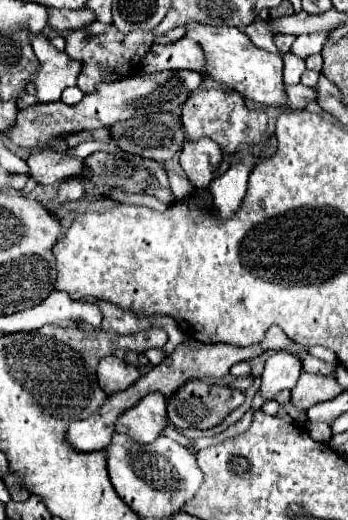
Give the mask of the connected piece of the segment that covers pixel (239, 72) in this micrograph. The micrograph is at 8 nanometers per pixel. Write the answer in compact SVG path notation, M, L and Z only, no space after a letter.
M188 24L186 26L186 36L196 40L204 54L206 54L206 74L212 76L214 80L238 90L242 96L252 98L254 102L268 104L268 106L280 106L284 104L284 82L282 82L282 70L284 62L280 54L260 50L250 42L250 38L230 26L202 26L202 24Z

